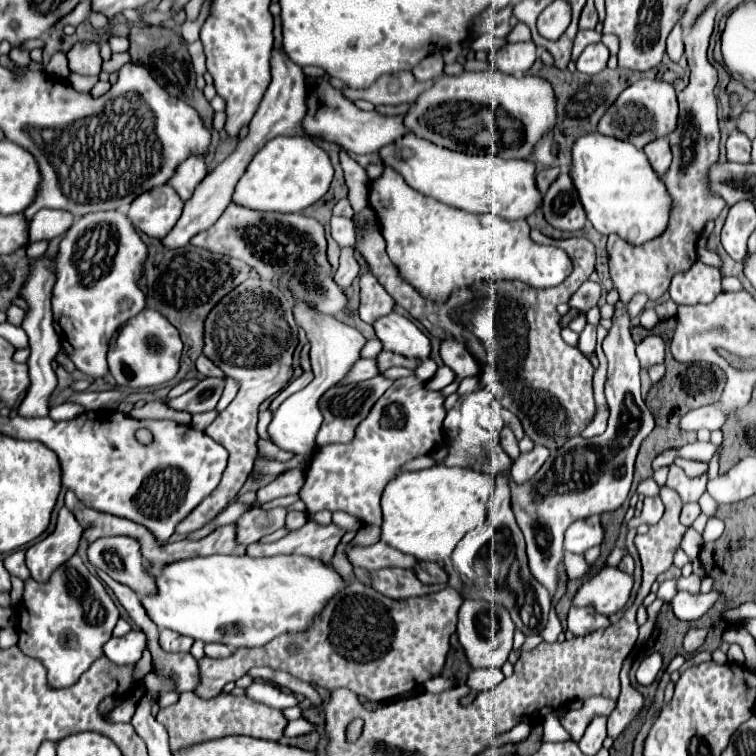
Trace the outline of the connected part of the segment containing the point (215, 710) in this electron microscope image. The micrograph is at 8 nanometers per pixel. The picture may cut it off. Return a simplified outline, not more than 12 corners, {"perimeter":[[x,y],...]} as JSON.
{"perimeter":[[180,693],[156,721],[170,751],[248,735],[282,739],[282,711],[248,697]]}

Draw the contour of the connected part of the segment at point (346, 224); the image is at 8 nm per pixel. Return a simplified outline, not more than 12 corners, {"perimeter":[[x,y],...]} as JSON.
{"perimeter":[[332,217],[332,237],[340,247],[354,245],[352,219]]}

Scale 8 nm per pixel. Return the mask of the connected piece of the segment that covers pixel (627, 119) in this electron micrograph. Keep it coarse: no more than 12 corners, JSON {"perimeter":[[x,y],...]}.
{"perimeter":[[640,79],[598,123],[644,149],[678,125],[670,83]]}

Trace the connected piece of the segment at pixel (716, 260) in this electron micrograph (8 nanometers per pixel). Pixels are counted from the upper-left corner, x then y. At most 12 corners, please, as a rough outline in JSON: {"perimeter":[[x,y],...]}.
{"perimeter":[[698,247],[698,259],[706,265],[720,267],[720,257],[708,251]]}

